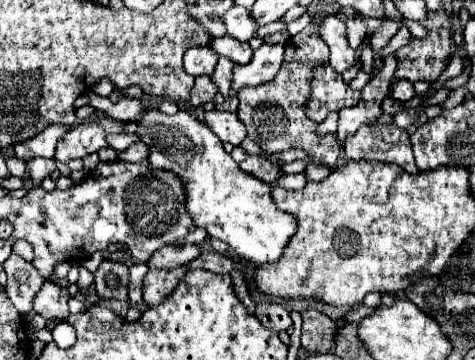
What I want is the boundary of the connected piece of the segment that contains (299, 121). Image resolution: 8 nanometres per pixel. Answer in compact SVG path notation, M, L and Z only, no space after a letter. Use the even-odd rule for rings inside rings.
M311 22L303 32L289 38L285 44L285 60L277 76L261 86L247 86L237 92L239 110L237 116L247 128L247 136L265 152L283 152L289 148L301 148L309 154L309 160L335 166L341 146L333 134L317 136L313 120L305 114L305 100L309 100L309 80L317 64L329 62L329 48L317 32L317 24Z

